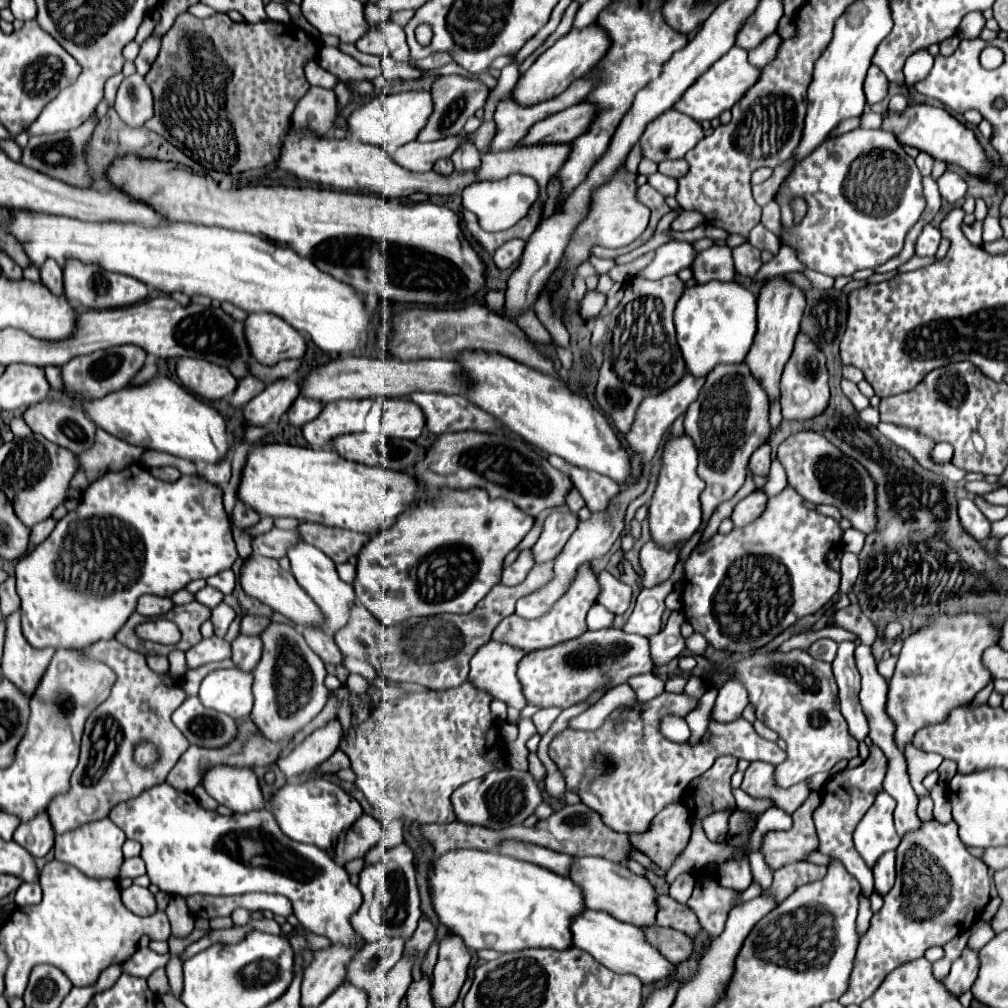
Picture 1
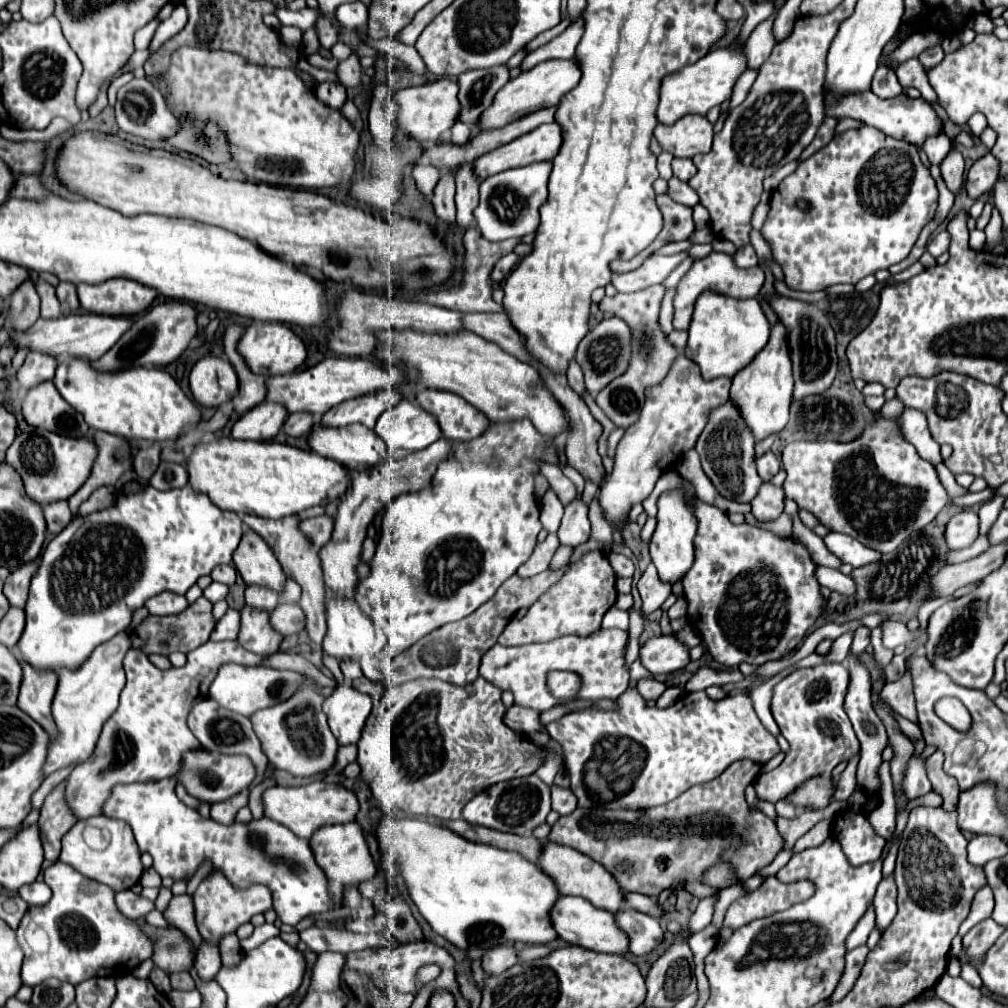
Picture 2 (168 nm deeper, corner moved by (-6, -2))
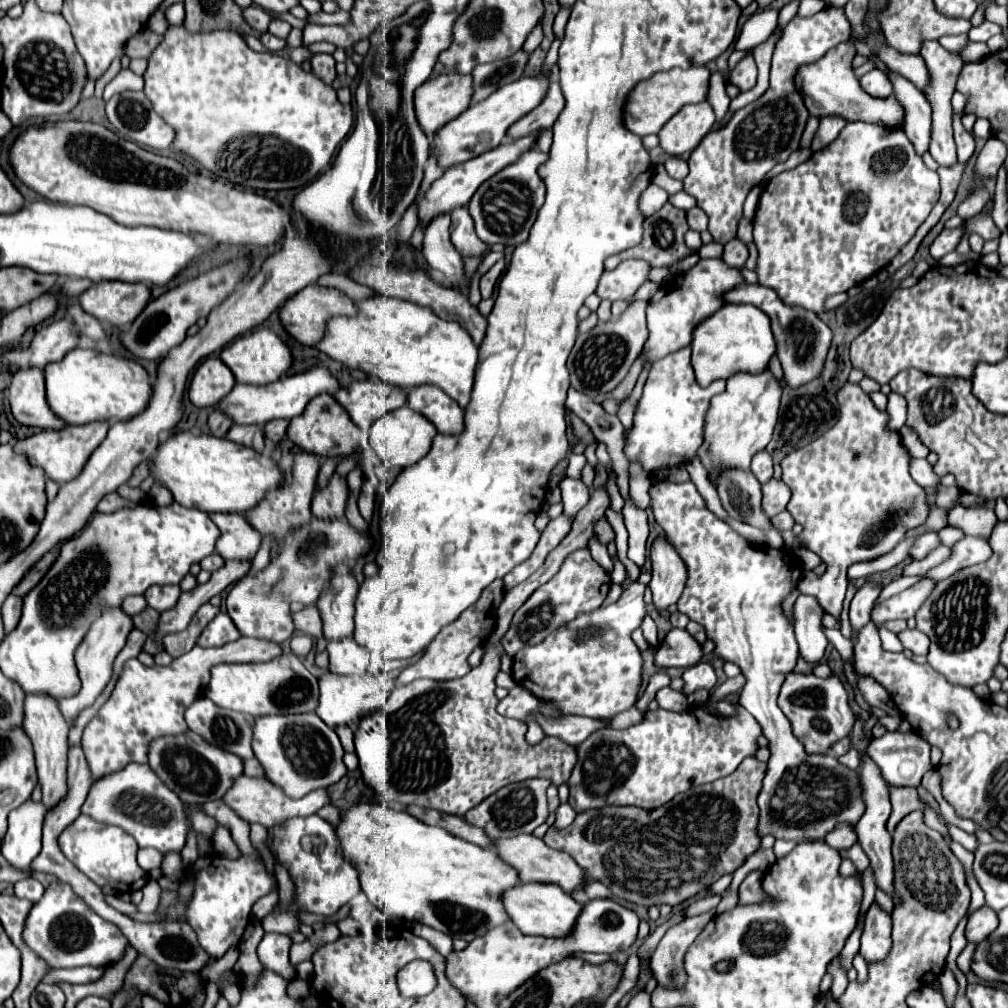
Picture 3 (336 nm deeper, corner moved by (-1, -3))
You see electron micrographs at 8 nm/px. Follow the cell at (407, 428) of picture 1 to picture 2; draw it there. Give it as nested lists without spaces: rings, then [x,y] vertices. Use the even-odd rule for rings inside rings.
[[[402,400],[378,418],[376,434],[386,442],[388,450],[410,452],[424,450],[442,438],[436,418],[408,400]]]

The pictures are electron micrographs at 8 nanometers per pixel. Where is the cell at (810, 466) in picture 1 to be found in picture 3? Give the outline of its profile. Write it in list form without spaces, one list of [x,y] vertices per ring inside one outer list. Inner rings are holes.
[[[845,383],[841,387],[841,391],[837,393],[837,401],[841,407],[841,419],[825,435],[801,449],[791,451],[781,461],[783,483],[793,493],[787,511],[799,525],[803,525],[803,533],[799,535],[799,539],[827,565],[823,577],[817,576],[813,571],[804,571],[798,589],[802,594],[815,595],[825,613],[835,617],[839,617],[843,609],[847,591],[847,567],[857,561],[869,561],[893,551],[895,545],[903,541],[909,531],[923,525],[929,517],[927,493],[909,475],[911,455],[901,443],[901,435],[889,429],[887,411],[877,411],[869,395],[853,383]]]

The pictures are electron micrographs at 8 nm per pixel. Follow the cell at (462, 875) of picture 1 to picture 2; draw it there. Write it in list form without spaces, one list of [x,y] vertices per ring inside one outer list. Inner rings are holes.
[[[384,816],[376,839],[380,871],[391,896],[397,895],[399,876],[422,918],[450,944],[464,950],[490,950],[502,942],[550,944],[558,938],[548,916],[552,902],[560,896],[558,888],[538,864],[526,862],[520,854],[470,842],[444,826],[418,818]]]

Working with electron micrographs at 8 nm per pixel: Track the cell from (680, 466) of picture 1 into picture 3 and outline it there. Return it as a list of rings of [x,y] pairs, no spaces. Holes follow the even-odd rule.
[[[665,535],[655,537],[651,549],[649,549],[653,579],[649,583],[649,589],[653,593],[655,607],[667,609],[669,605],[677,603],[677,599],[683,593],[683,585],[687,579],[687,571],[683,565],[683,559],[673,551],[673,545]]]

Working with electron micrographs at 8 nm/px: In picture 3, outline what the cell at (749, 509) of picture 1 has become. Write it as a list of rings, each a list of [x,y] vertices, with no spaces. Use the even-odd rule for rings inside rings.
[[[771,479],[769,483],[765,483],[761,487],[761,491],[763,491],[763,503],[761,503],[761,507],[763,507],[763,511],[765,511],[765,515],[769,519],[779,515],[787,507],[787,503],[791,499],[789,487],[783,481],[777,481],[777,479]]]

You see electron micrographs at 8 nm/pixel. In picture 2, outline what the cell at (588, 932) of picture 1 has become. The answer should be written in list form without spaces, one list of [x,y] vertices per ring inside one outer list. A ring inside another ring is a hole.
[[[560,896],[550,908],[550,922],[558,938],[562,938],[568,944],[604,954],[626,954],[626,936],[618,930],[618,926],[614,926],[614,916],[602,908],[596,908],[586,898]]]

